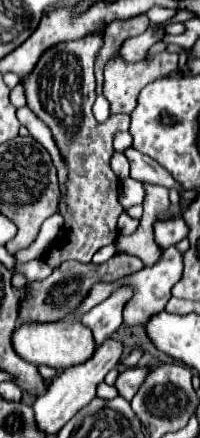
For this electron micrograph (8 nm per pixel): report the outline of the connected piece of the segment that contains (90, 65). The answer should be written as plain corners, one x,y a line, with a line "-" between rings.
100,32
82,40
58,44
40,58
40,62
24,82
28,108
50,128
68,168
66,196
58,204
58,214
64,216
66,228
60,242
46,252
44,260
50,268
58,268
64,260
90,262
96,250
114,244
118,236
116,220
124,212
122,204
118,202
120,180
110,168
110,158
114,154
112,138
118,130
128,130
130,116
116,114
106,122
98,122
90,110
90,86
96,86
94,58
100,46

